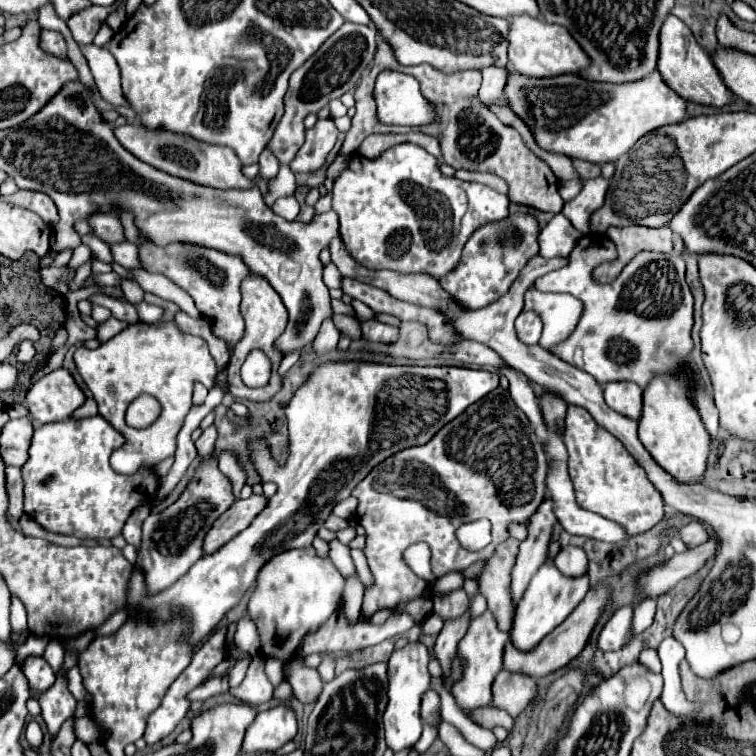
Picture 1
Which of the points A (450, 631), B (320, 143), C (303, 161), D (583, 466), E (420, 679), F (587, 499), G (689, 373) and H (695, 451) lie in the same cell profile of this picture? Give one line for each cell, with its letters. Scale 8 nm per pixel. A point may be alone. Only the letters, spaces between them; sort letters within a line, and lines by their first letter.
A
B C
D F
E
G H

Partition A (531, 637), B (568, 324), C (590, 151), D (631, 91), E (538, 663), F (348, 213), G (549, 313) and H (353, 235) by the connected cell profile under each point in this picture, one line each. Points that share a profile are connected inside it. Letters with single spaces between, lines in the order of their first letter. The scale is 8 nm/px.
A
B G
C D
E
F H

